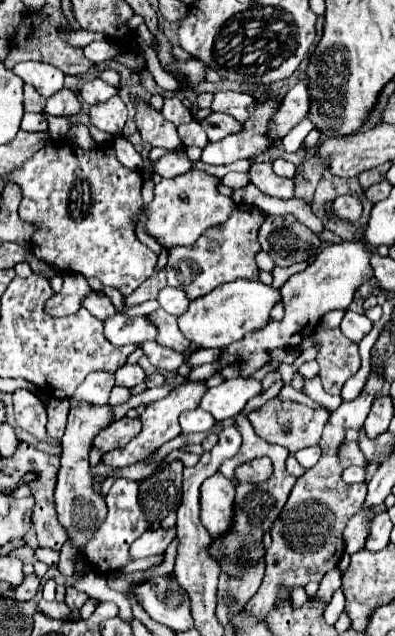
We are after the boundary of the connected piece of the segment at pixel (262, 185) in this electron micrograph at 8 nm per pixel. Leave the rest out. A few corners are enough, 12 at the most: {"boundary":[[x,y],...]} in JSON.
{"boundary":[[270,161],[250,167],[250,181],[266,195],[294,197],[294,179],[274,173]]}

